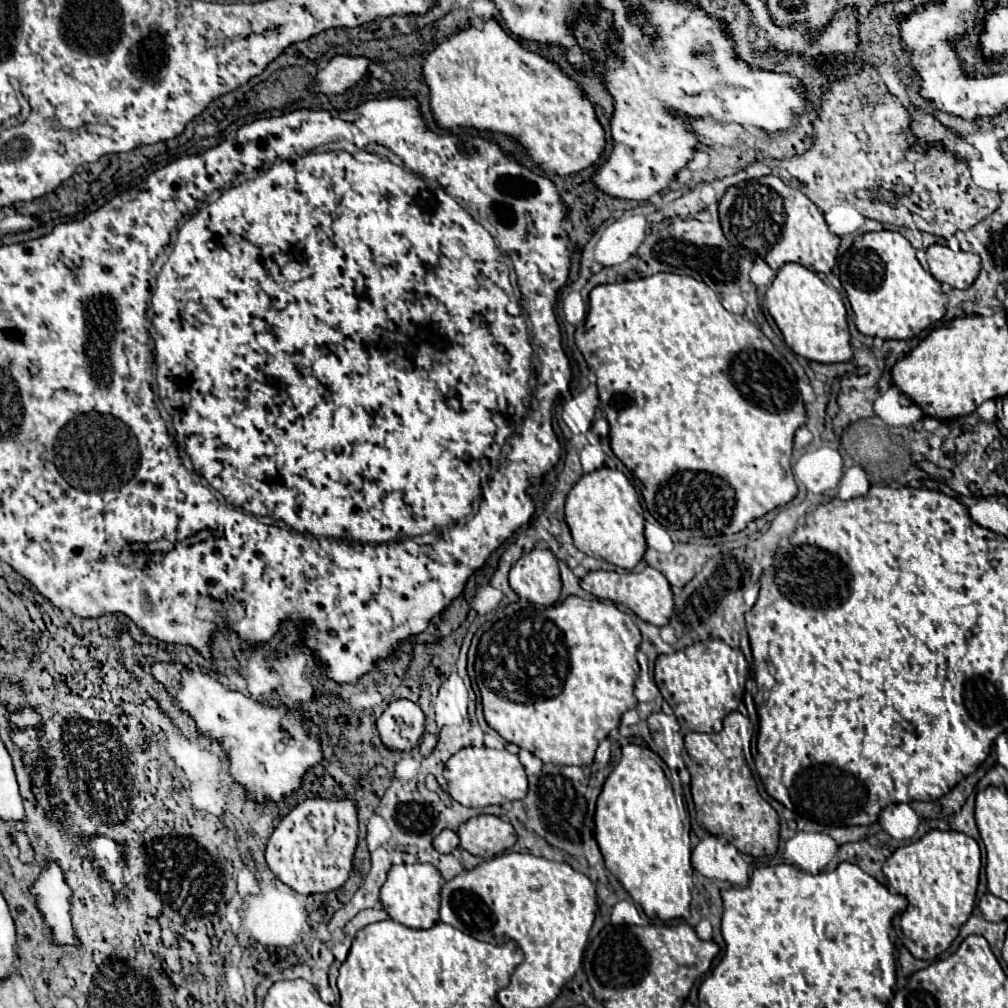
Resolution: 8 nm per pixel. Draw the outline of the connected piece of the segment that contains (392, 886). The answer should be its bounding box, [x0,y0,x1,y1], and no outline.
[380,863,442,929]

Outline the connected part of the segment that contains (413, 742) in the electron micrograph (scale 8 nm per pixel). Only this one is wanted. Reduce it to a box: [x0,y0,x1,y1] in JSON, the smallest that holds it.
[376,699,424,751]

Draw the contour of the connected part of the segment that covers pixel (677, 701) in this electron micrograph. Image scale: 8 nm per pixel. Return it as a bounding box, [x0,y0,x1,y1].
[654,641,749,733]

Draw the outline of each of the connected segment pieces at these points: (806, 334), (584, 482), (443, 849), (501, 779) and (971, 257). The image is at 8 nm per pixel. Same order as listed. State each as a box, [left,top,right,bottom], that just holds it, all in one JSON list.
[[764,263,852,363],[566,467,644,569],[434,829,458,853],[444,747,528,807],[926,245,980,289]]

